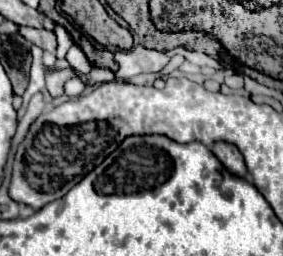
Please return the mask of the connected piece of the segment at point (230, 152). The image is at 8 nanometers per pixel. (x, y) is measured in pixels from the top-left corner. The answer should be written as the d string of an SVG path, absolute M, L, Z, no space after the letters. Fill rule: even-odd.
M216 142L216 144L212 146L212 152L214 152L214 156L218 156L218 160L222 162L222 166L224 166L232 176L248 178L248 170L246 170L244 158L242 158L240 150L238 150L234 144Z

